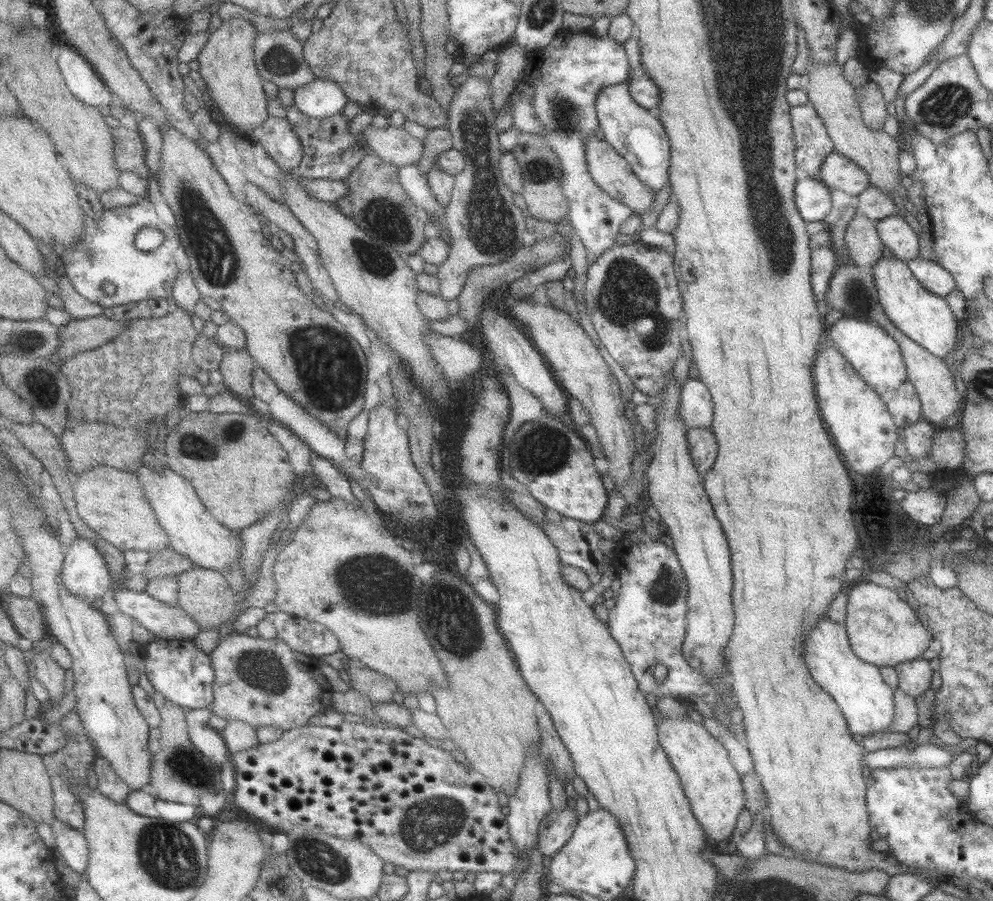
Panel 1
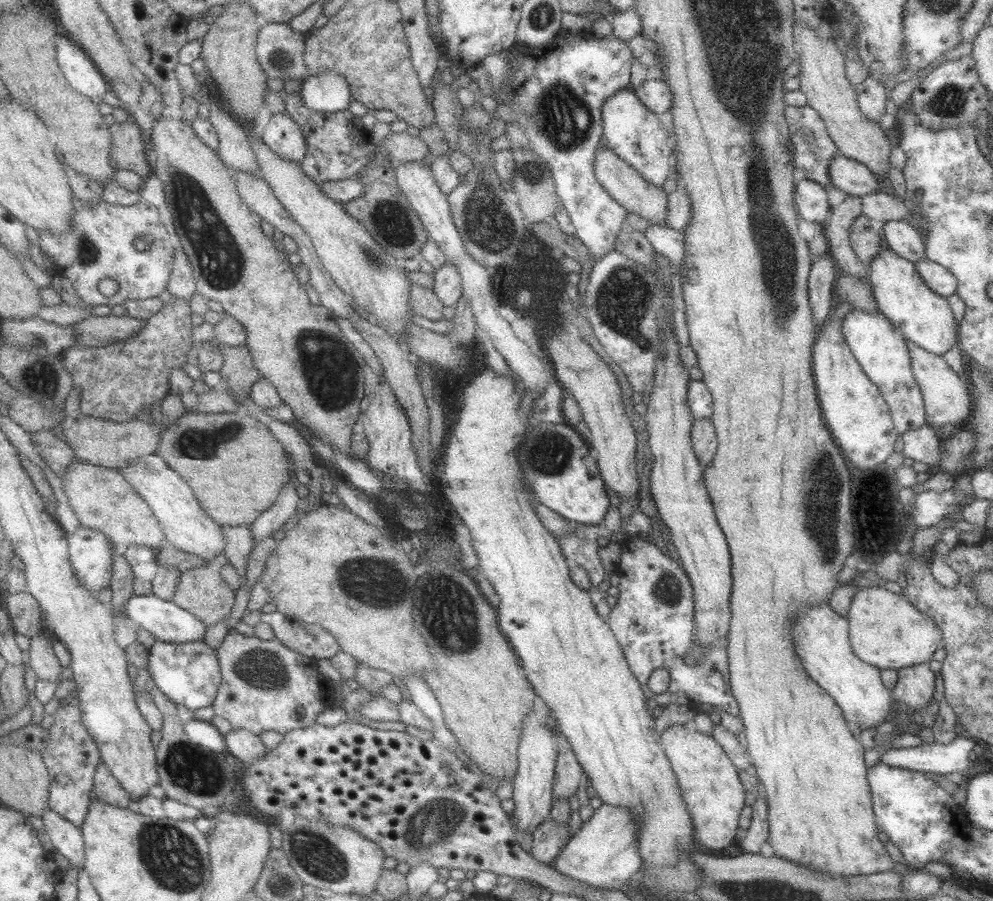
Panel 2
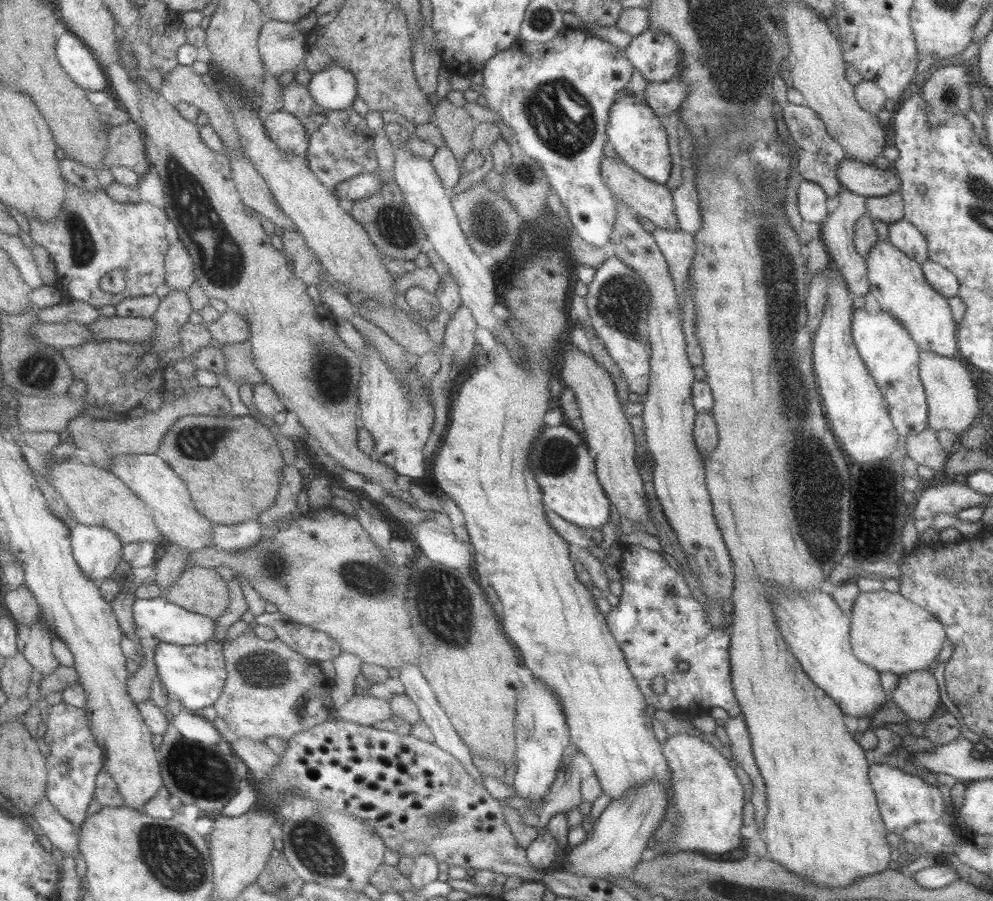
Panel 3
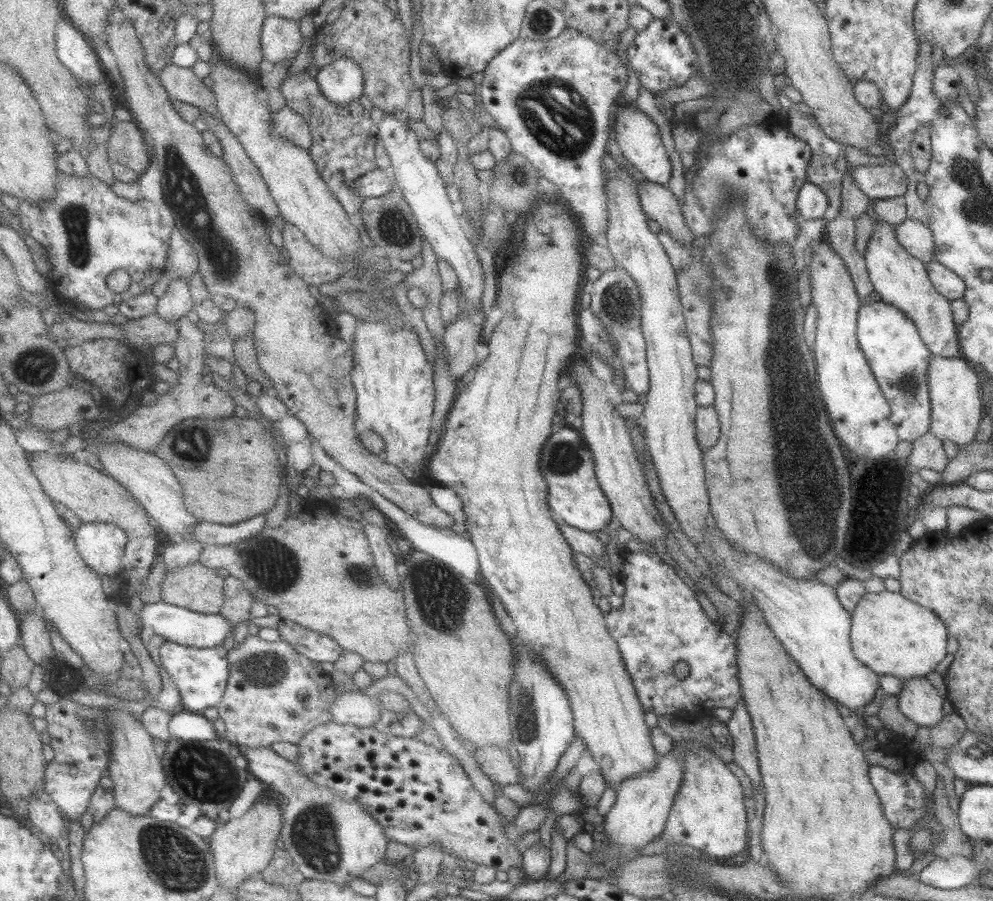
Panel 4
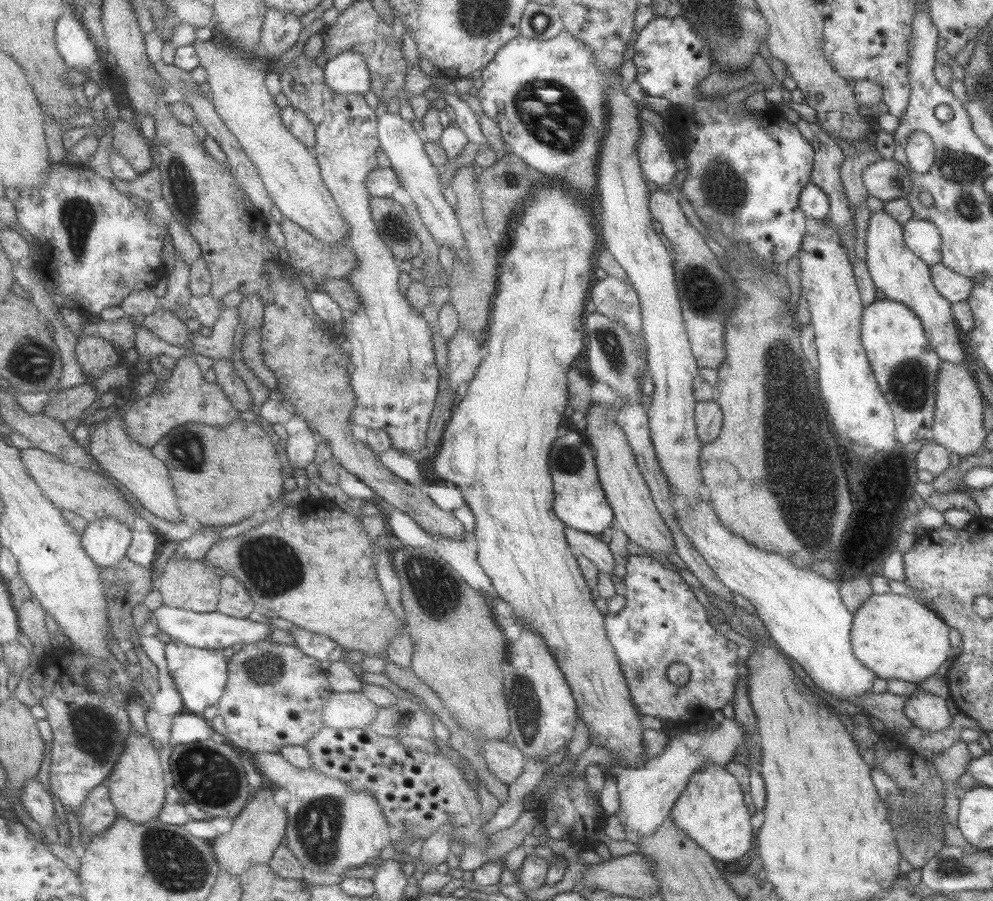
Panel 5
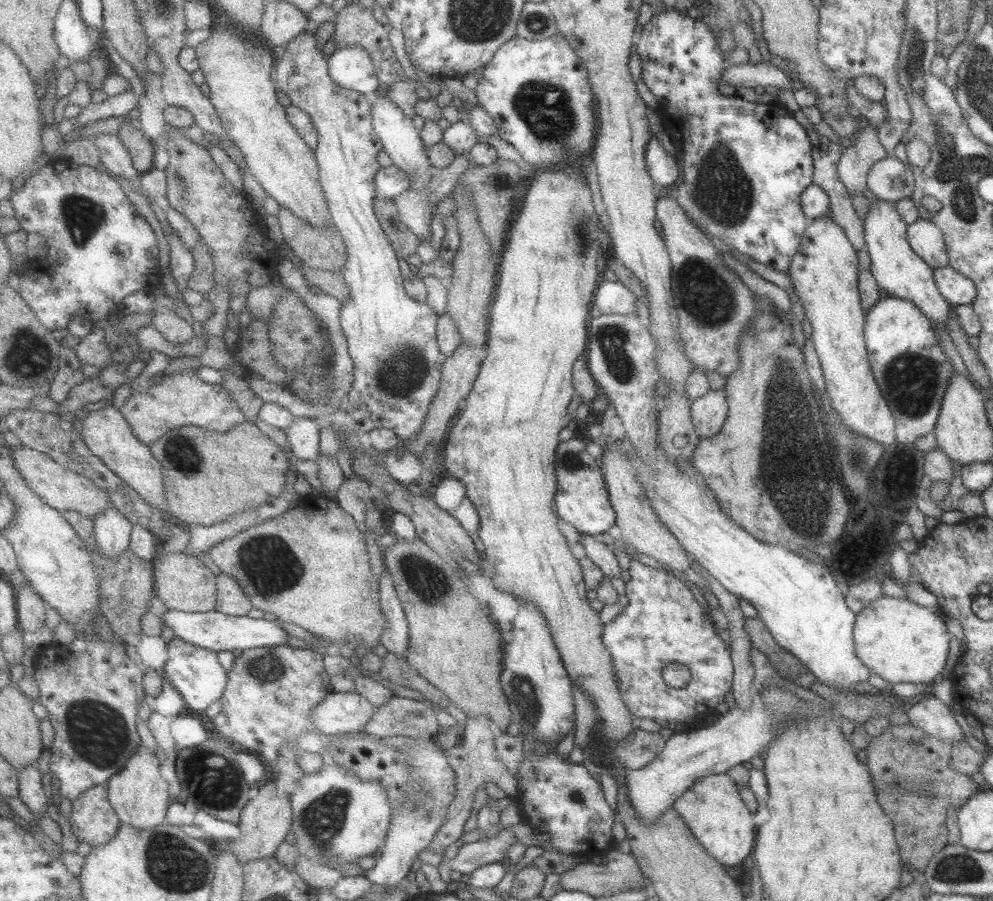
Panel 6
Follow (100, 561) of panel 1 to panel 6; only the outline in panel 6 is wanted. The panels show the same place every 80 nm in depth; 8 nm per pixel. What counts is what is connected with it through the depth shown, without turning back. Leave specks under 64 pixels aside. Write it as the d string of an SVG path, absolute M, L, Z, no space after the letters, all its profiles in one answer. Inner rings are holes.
M112 506L94 521L94 539L101 554L113 558L130 548L134 524L119 509Z

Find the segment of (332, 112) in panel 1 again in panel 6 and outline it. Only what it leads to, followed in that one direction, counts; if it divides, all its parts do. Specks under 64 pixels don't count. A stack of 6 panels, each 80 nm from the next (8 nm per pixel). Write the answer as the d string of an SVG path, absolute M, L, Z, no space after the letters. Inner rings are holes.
M362 46L336 47L327 62L329 76L332 76L341 88L356 90L368 96L380 89L381 84L373 59Z

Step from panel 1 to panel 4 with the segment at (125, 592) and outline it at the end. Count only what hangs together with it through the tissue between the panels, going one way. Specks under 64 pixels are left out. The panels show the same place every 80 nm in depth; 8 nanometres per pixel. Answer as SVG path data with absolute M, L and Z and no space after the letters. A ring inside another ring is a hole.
M163 600L156 603L144 603L140 610L140 618L142 625L152 628L156 635L165 637L167 641L183 644L187 647L215 648L219 644L225 644L225 640L229 636L237 634L237 628L233 625L233 622L221 616L221 613L193 612L193 609L169 604Z

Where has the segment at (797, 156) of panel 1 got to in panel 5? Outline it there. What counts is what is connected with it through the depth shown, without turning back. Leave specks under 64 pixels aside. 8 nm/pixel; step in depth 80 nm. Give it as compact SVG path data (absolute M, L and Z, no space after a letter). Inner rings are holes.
M798 119L794 125L799 131L799 134L809 145L811 145L811 149L813 150L812 170L809 181L817 186L828 198L828 214L830 218L827 219L827 222L829 222L835 229L843 229L844 231L847 231L853 242L855 224L853 223L853 214L849 211L849 203L847 203L845 192L842 183L840 182L839 169L841 169L841 163L843 163L844 156L839 149L839 146L816 122L808 122L807 120Z

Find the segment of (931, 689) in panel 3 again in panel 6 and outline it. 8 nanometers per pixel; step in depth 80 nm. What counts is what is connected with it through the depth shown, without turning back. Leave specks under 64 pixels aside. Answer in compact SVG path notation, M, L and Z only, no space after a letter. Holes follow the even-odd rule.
M933 695L921 702L915 702L913 706L907 706L906 715L909 724L944 743L953 744L965 739L961 726L953 719L954 713Z

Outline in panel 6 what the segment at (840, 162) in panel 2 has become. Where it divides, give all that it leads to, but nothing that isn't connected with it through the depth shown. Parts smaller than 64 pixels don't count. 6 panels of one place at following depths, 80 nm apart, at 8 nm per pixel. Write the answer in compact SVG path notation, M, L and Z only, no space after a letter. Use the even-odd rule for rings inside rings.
M887 156L874 163L866 176L866 190L887 203L910 198L915 188L913 172L908 164Z

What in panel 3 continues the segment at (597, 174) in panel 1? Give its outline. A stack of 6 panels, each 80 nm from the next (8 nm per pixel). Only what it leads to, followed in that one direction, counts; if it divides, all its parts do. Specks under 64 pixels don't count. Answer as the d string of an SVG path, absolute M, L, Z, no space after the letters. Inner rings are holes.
M605 158L600 166L601 181L603 181L603 184L605 184L605 187L611 192L615 200L627 205L635 215L649 220L655 227L676 231L679 229L671 190L664 185L654 184L652 181L646 180L639 172L635 172L633 168L629 168L621 160Z

